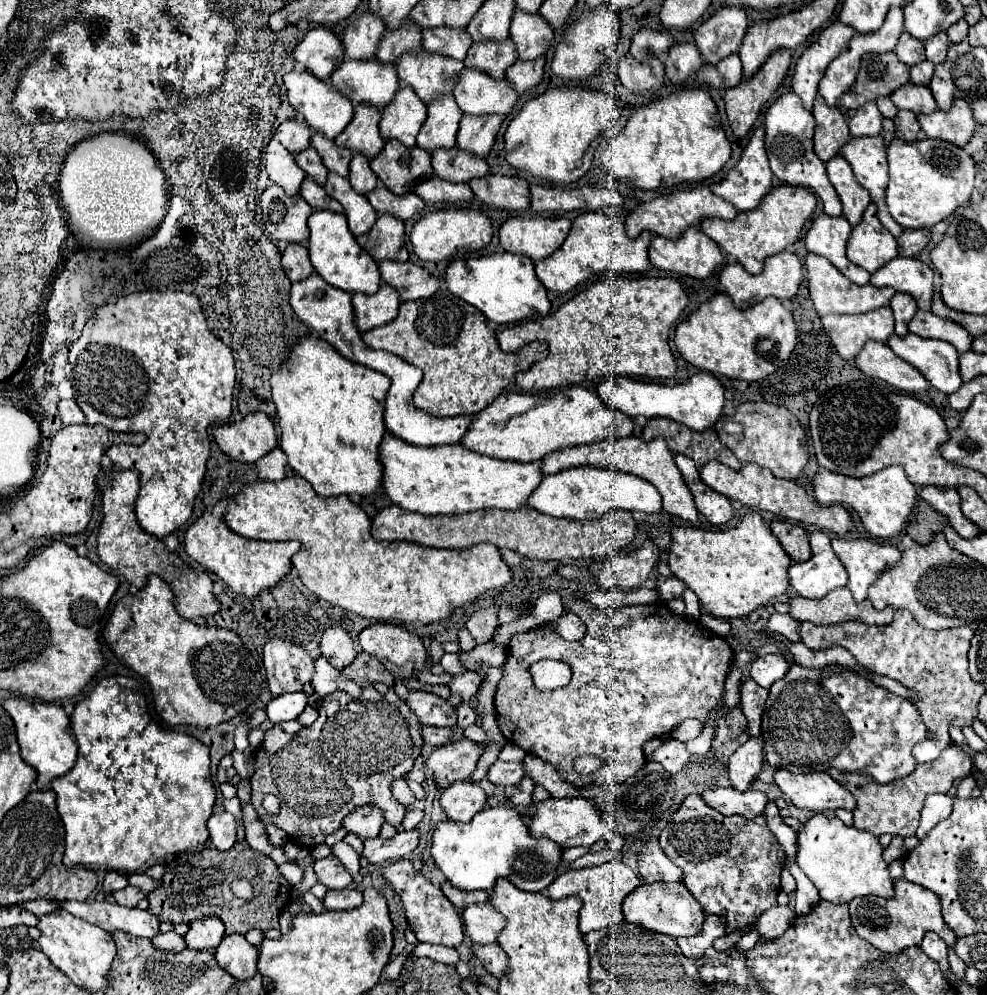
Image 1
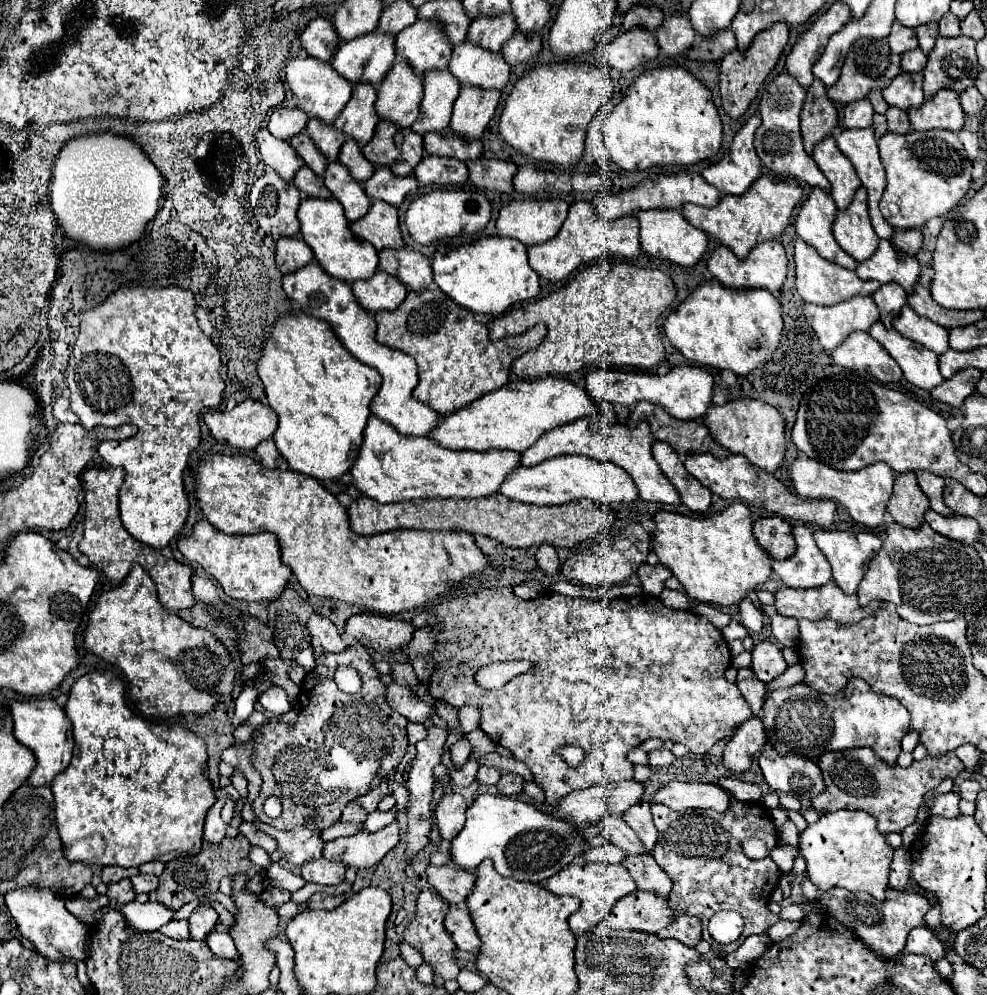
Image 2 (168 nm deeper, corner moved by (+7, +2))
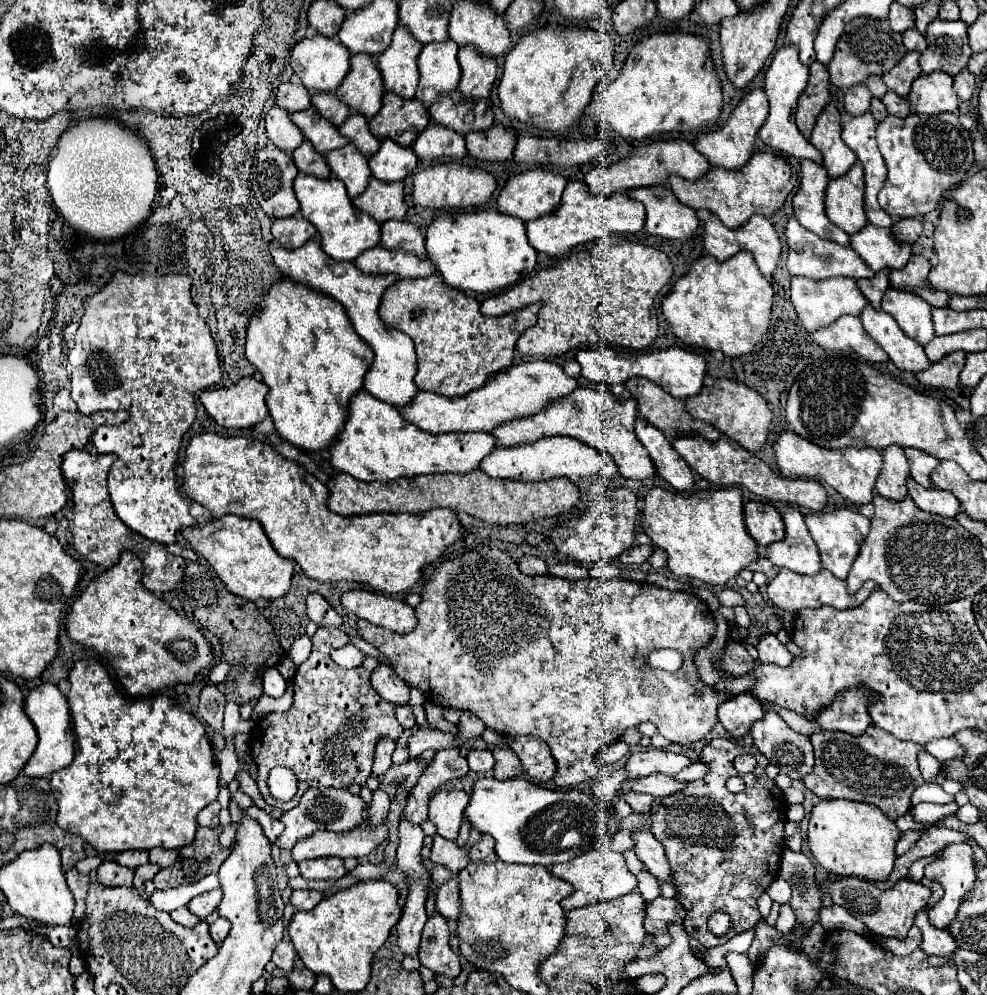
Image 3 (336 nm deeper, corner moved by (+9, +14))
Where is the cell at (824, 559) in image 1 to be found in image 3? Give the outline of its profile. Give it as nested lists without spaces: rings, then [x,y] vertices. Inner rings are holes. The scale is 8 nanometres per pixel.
[[[788,508],[782,518],[786,524],[786,538],[766,548],[768,560],[778,568],[788,568],[796,574],[818,574],[822,570],[822,560],[804,524],[804,514],[798,508]]]

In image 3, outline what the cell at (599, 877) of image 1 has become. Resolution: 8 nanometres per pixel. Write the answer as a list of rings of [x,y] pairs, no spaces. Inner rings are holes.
[[[604,846],[588,850],[588,852],[580,854],[580,856],[576,856],[570,862],[554,864],[550,868],[550,872],[556,878],[568,880],[574,886],[574,894],[560,902],[566,912],[576,910],[576,908],[584,908],[584,906],[590,906],[590,904],[596,904],[596,902],[602,902],[602,900],[614,900],[614,898],[624,896],[624,894],[628,894],[628,892],[632,892],[636,888],[634,874],[630,874],[630,870],[626,868],[624,856],[620,852],[612,852],[612,850],[604,848]]]

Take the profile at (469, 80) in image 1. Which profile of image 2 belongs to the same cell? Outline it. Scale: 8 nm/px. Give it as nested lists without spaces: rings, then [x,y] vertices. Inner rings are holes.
[[[468,40],[452,48],[448,70],[460,84],[496,90],[502,90],[510,76],[510,64],[504,60],[502,52],[490,52]]]

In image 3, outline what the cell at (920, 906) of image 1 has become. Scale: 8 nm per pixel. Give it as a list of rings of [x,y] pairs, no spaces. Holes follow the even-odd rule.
[[[838,878],[838,880],[828,880],[826,890],[834,904],[846,908],[872,934],[884,936],[884,938],[904,938],[914,924],[914,914],[922,910],[928,904],[928,898],[932,896],[930,888],[922,886],[920,882],[910,882],[906,878],[898,880],[888,890],[880,890],[872,882],[860,880],[860,878]]]

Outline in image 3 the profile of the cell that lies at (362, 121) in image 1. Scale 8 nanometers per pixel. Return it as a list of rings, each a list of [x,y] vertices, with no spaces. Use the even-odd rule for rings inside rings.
[[[352,56],[350,72],[336,90],[338,100],[342,100],[352,112],[366,116],[368,120],[382,106],[382,76],[370,56]]]

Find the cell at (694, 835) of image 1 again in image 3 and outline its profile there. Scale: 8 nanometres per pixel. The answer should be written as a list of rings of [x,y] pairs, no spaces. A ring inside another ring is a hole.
[[[716,738],[704,746],[700,760],[712,762],[710,774],[688,782],[684,790],[672,796],[654,798],[650,820],[652,834],[664,846],[668,864],[674,870],[678,902],[688,912],[684,922],[686,932],[702,946],[712,948],[726,944],[732,936],[750,930],[760,922],[756,898],[766,892],[778,876],[788,804],[774,780],[766,778],[764,768],[768,760],[758,752],[758,748],[746,748],[728,738]],[[740,754],[752,754],[758,760],[754,772],[740,774],[734,768],[734,758]],[[730,776],[740,776],[746,782],[746,788],[738,794],[728,792],[726,780]],[[714,910],[732,916],[732,928],[726,936],[718,938],[706,928],[706,918]]]

